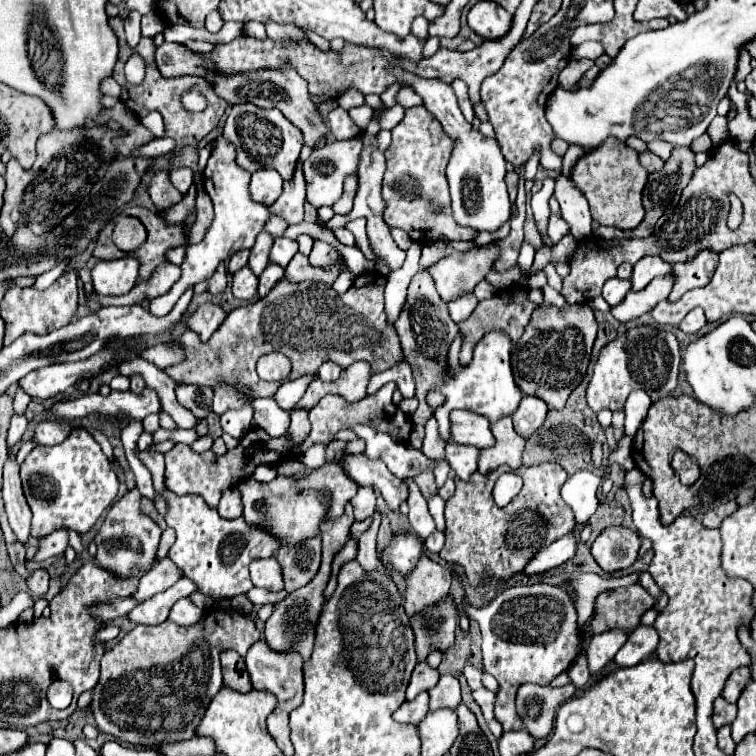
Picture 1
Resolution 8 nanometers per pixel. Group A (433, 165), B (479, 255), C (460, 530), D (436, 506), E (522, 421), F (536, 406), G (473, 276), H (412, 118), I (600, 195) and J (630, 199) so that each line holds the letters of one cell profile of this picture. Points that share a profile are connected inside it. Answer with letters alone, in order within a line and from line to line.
A H
B G
C
D
E F
I J

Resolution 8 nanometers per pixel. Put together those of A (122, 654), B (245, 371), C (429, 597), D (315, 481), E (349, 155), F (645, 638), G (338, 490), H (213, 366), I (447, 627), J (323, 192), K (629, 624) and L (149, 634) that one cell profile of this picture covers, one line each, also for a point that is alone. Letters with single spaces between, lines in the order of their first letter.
A L
B H
C
D G
E J
F
I
K

